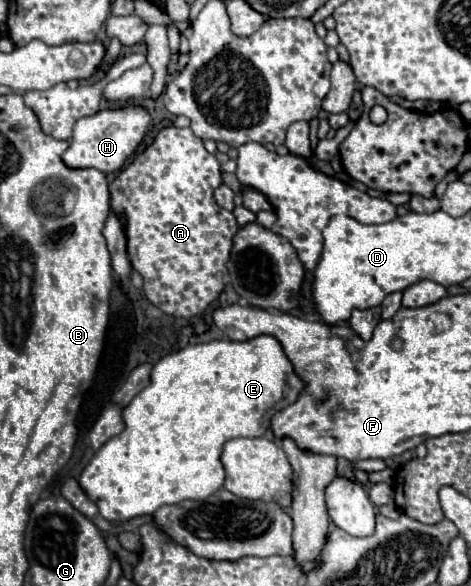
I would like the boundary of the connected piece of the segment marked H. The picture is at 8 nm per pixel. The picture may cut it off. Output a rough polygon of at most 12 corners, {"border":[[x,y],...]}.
{"border":[[134,106],[80,118],[62,160],[118,172],[150,114]]}

